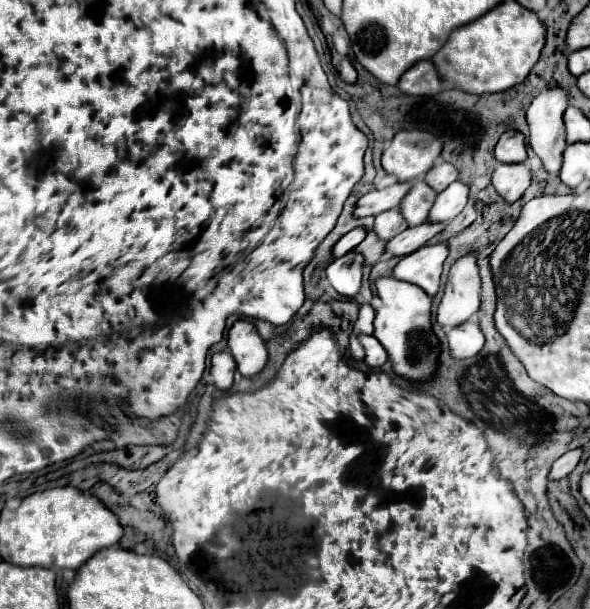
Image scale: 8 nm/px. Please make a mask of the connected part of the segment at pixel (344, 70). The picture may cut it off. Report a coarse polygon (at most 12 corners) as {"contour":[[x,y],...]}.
{"contour":[[339,58],[339,76],[347,84],[357,82],[349,58]]}

